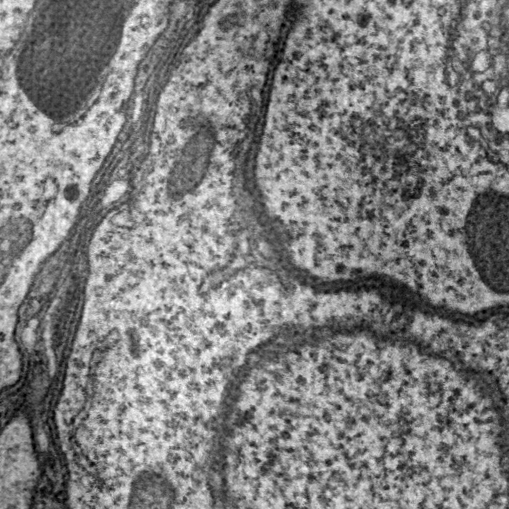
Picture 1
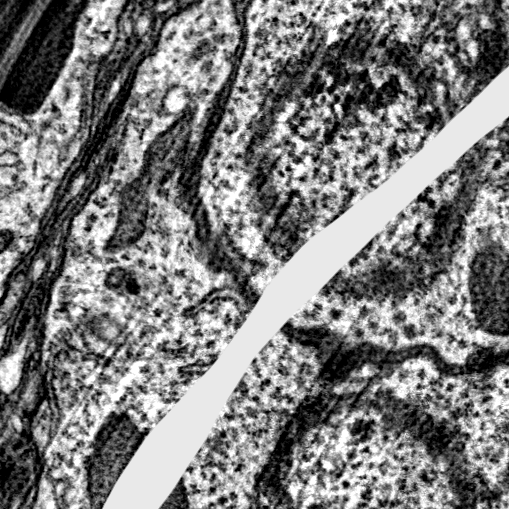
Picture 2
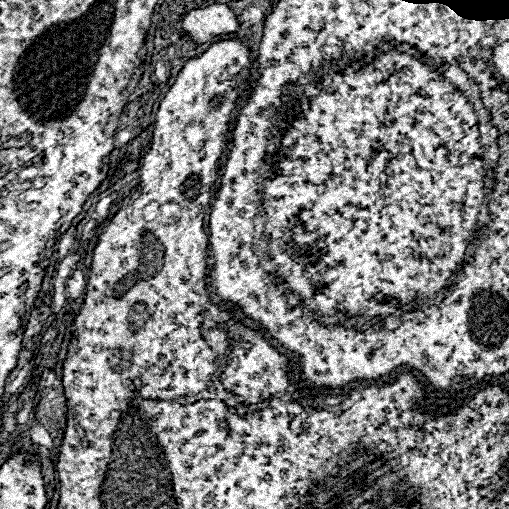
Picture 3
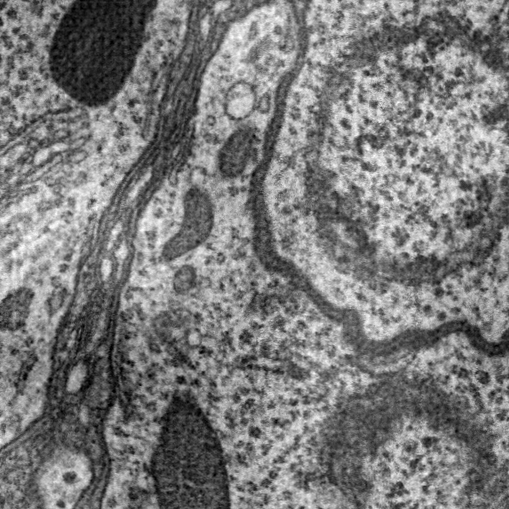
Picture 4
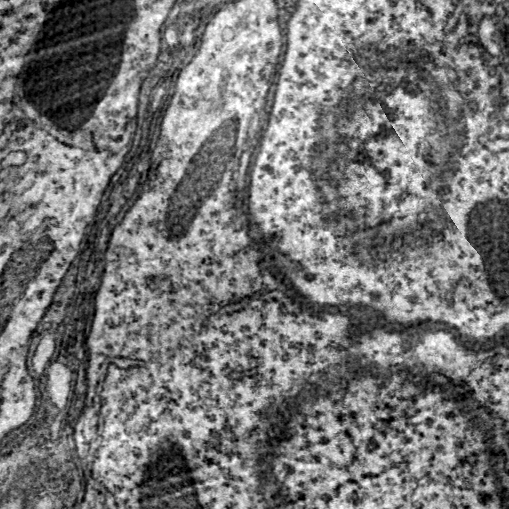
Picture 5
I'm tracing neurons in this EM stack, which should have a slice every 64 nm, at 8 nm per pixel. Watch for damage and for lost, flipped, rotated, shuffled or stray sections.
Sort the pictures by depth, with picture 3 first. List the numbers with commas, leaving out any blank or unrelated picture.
3, 4, 2, 5, 1

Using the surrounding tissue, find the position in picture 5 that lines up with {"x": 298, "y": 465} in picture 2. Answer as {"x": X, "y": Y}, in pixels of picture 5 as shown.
{"x": 318, "y": 449}

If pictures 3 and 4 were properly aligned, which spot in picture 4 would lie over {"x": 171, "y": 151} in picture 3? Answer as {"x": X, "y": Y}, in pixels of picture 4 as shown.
{"x": 215, "y": 120}

